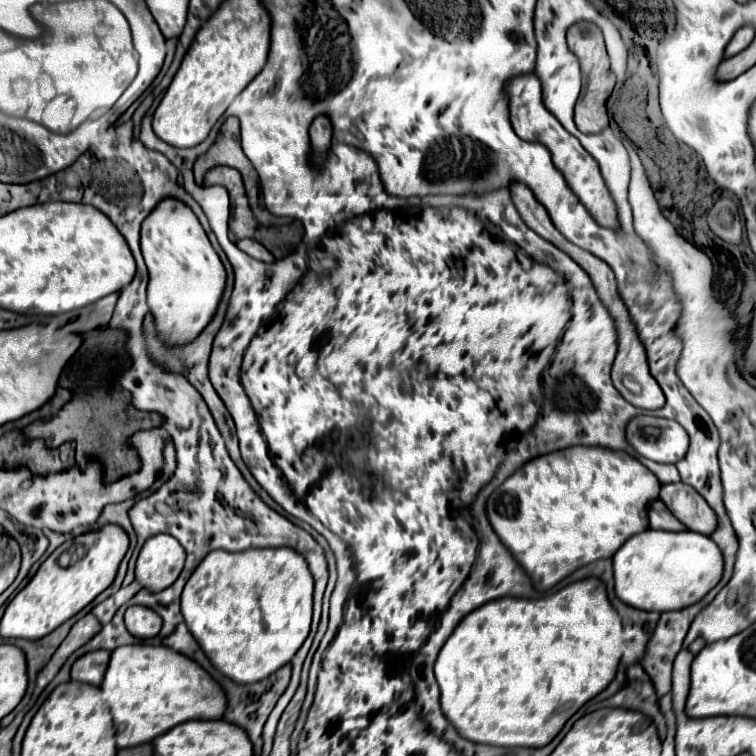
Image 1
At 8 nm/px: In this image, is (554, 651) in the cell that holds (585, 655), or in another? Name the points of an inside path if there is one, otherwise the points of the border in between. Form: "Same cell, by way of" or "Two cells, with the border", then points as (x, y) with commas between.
Same cell, by way of (570, 657)

